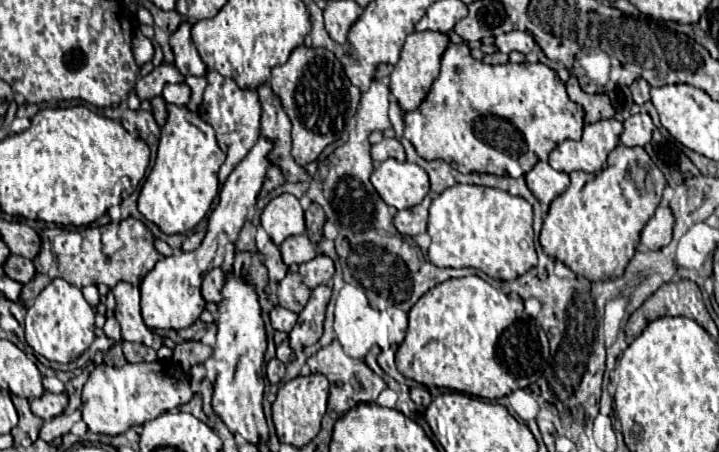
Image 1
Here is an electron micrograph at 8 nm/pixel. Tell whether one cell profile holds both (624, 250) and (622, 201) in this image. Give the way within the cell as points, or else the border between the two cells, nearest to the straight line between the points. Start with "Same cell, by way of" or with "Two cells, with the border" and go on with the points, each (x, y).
Same cell, by way of (622, 249), (630, 224), (627, 212)

